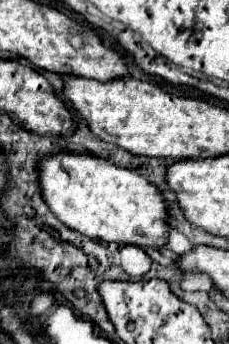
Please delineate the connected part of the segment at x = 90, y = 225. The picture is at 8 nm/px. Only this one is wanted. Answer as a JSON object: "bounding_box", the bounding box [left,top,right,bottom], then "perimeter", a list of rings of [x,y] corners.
{"bounding_box":[37,152,167,248],"perimeter":[[[57,152],[37,160],[41,198],[71,230],[105,242],[159,248],[167,242],[167,204],[159,190],[135,170],[115,166],[93,154]]]}

